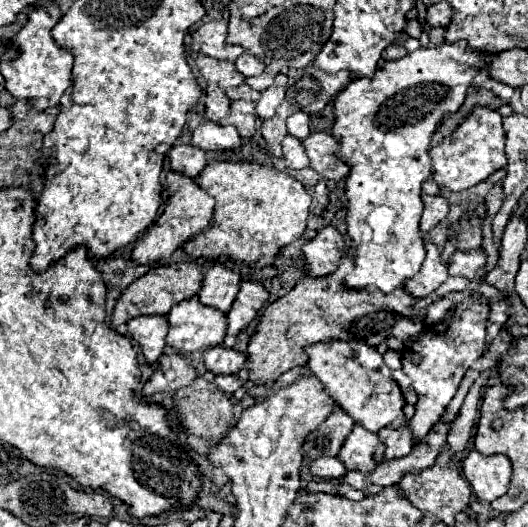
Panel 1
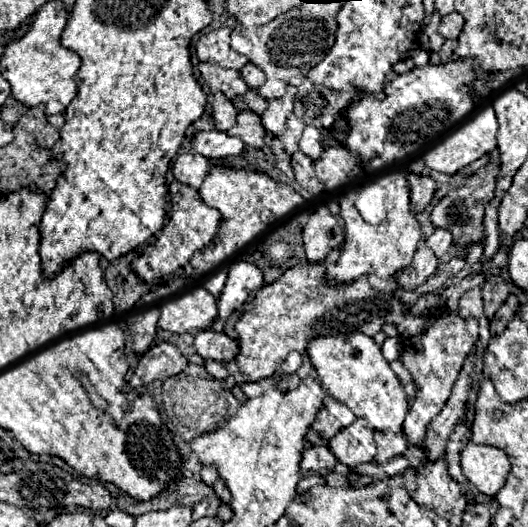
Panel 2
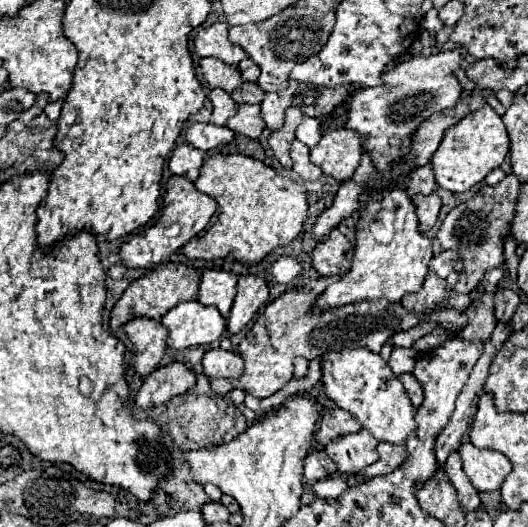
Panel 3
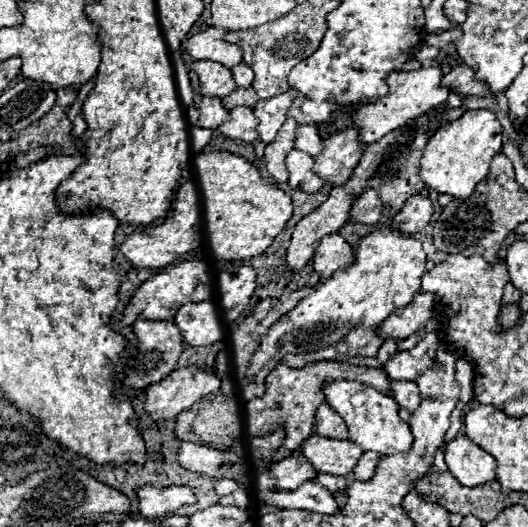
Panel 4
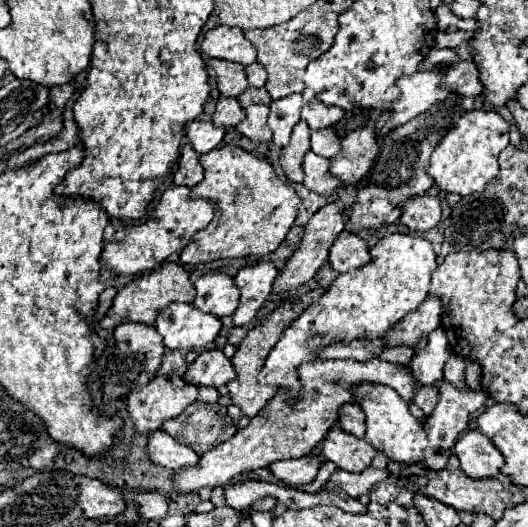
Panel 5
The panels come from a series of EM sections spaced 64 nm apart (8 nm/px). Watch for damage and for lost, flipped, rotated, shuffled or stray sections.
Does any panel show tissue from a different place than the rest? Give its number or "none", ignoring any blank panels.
none

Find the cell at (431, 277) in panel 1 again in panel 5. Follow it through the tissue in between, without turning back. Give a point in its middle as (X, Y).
(418, 324)

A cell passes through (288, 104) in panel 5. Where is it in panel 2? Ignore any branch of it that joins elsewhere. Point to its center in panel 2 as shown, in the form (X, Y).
(274, 121)

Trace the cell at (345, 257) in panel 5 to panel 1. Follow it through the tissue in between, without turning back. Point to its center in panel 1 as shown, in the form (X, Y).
(321, 257)

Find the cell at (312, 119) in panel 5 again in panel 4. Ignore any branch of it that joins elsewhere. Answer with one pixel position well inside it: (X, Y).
(305, 112)

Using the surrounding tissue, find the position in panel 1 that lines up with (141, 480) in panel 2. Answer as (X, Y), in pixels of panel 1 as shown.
(146, 489)

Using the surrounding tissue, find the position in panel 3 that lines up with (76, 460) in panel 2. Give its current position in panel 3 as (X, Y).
(80, 468)

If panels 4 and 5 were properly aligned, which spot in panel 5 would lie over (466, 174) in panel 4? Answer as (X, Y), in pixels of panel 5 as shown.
(474, 172)

